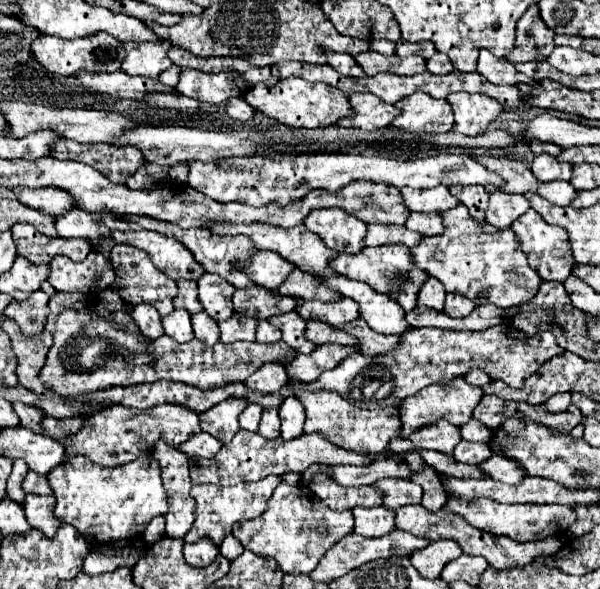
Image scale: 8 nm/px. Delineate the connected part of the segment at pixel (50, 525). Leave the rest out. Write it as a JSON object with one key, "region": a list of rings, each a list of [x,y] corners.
{"region":[[[27,495],[25,499],[25,515],[27,521],[33,529],[39,529],[45,537],[55,537],[57,529],[61,527],[61,523],[57,521],[57,517],[53,515],[53,507],[55,507],[55,497],[43,497],[43,495]]]}

